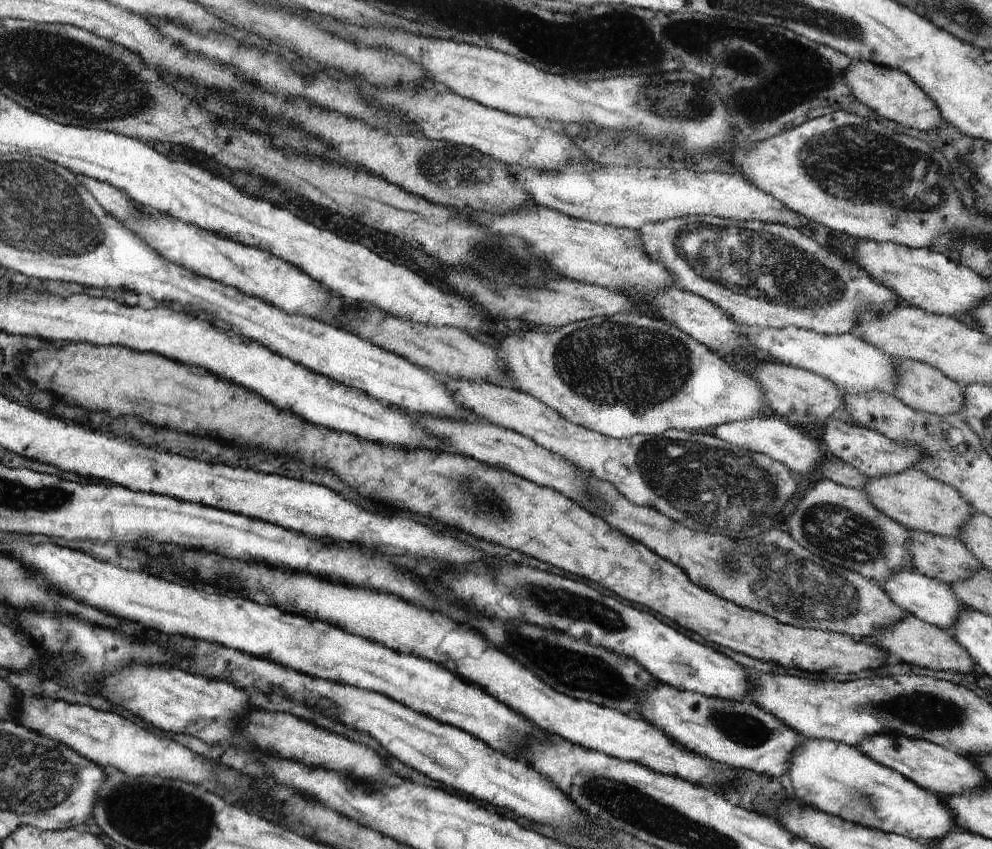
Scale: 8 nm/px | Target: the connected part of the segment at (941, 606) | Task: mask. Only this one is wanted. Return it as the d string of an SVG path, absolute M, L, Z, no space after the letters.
M898 571L891 574L882 584L883 591L908 615L914 615L922 622L932 626L949 630L956 620L957 614L964 609L964 606L954 596L951 586L940 583L916 571Z

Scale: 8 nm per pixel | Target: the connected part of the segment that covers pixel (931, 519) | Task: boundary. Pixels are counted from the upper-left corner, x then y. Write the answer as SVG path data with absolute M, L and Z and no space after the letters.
M914 467L899 473L866 478L862 490L872 506L886 516L909 531L919 530L961 540L961 526L969 519L972 508L955 488L930 478L925 472Z

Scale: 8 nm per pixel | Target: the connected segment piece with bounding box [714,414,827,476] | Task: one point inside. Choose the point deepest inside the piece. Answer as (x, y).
(774, 436)

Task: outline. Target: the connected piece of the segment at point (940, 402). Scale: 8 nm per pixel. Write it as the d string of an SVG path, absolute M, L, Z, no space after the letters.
M899 359L897 377L897 385L893 395L898 397L902 404L913 408L915 411L942 416L960 413L964 406L963 385L950 380L945 374L929 364L914 359Z

